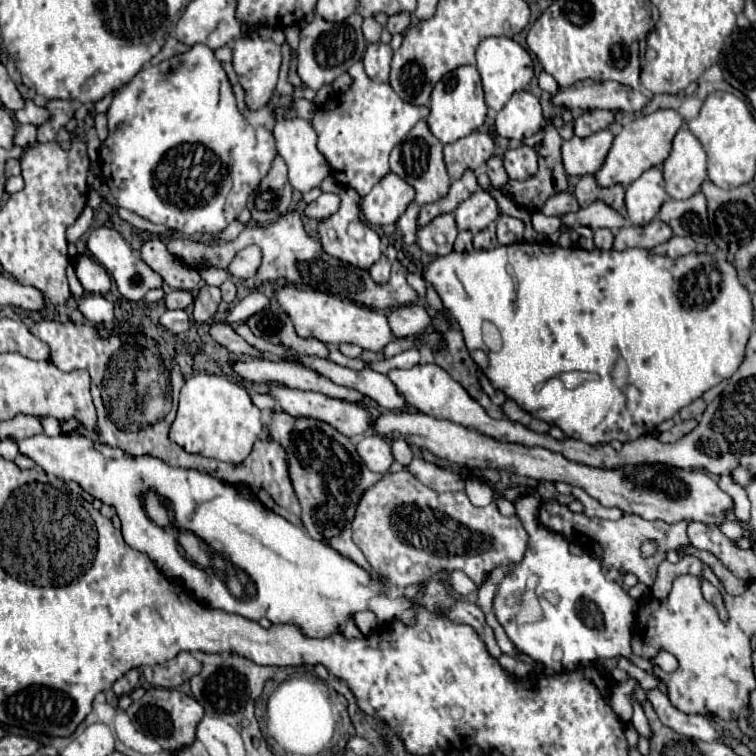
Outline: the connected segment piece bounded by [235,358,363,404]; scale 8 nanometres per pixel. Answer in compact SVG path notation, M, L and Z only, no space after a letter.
M249 358L245 362L235 364L235 372L239 372L245 380L257 382L257 384L283 384L289 388L299 388L299 390L311 390L311 392L321 392L329 398L339 398L347 402L361 402L363 394L339 384L333 384L325 376L297 366L293 362L283 362L283 360L255 360Z

